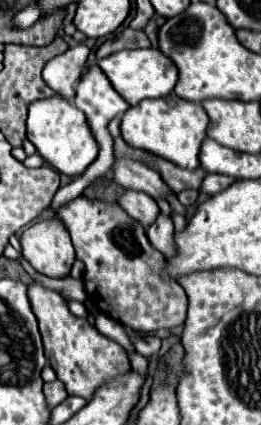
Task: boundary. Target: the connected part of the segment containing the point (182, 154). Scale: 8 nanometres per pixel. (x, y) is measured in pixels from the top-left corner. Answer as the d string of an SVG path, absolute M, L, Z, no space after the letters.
M170 93L166 99L144 99L142 103L130 107L120 123L122 137L130 147L144 149L148 153L154 153L158 157L164 157L182 169L196 169L198 163L198 151L202 141L206 139L206 127L208 127L208 115L202 109L200 103L180 99L176 93Z

